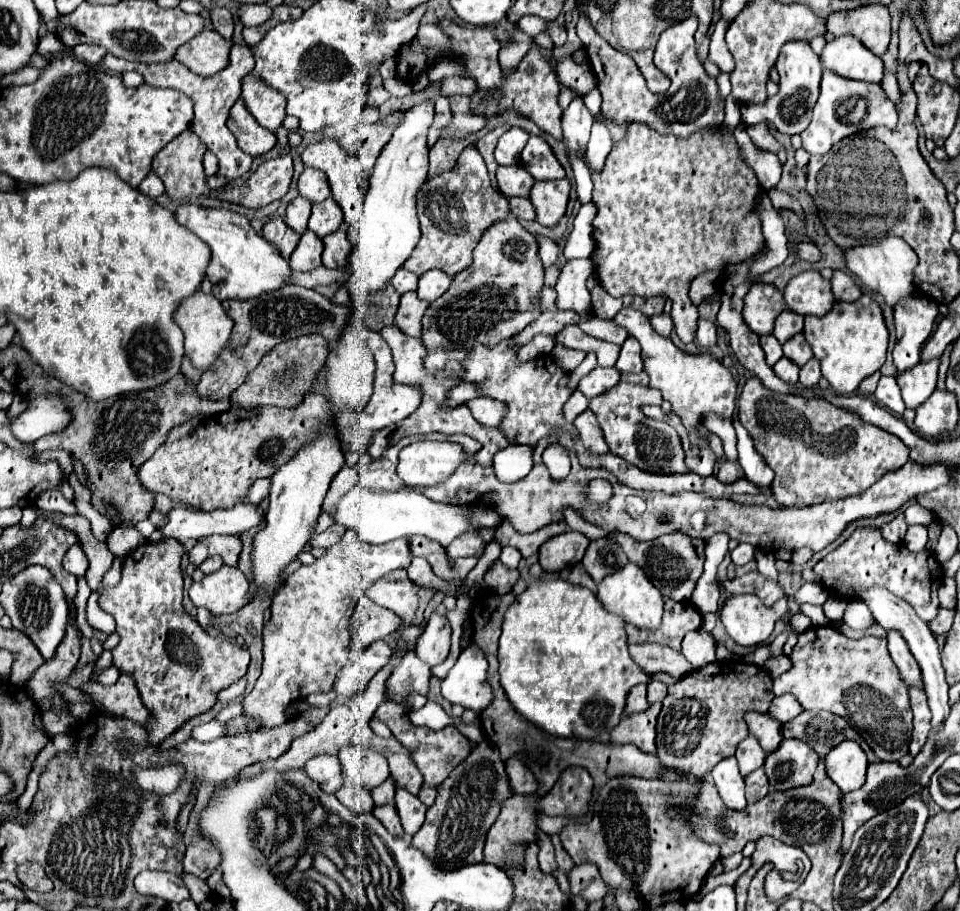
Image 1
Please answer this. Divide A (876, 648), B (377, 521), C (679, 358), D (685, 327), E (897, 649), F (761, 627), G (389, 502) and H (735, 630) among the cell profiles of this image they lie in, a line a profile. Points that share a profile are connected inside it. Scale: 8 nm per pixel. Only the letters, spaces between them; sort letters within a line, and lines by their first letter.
A
B G
C
D
E
F H

